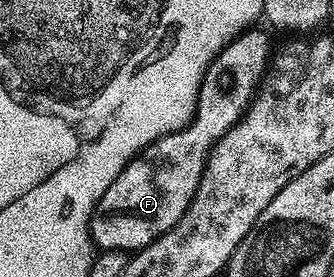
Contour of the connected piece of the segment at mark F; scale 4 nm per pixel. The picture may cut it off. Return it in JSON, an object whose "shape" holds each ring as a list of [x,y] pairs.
{"shape":[[[252,29],[238,35],[225,49],[221,49],[218,61],[211,64],[211,68],[203,78],[203,90],[201,92],[201,105],[195,110],[195,117],[190,125],[180,131],[170,131],[168,135],[162,135],[157,141],[153,141],[135,158],[121,169],[117,181],[105,189],[101,201],[95,206],[95,214],[91,217],[91,242],[96,248],[104,251],[125,251],[134,253],[147,247],[157,237],[161,237],[189,209],[193,201],[193,193],[197,193],[197,185],[201,181],[201,173],[207,164],[207,154],[211,146],[220,139],[229,128],[234,125],[257,90],[257,84],[262,80],[268,66],[269,58],[273,53],[273,43],[267,40],[267,35],[260,29]]]}

